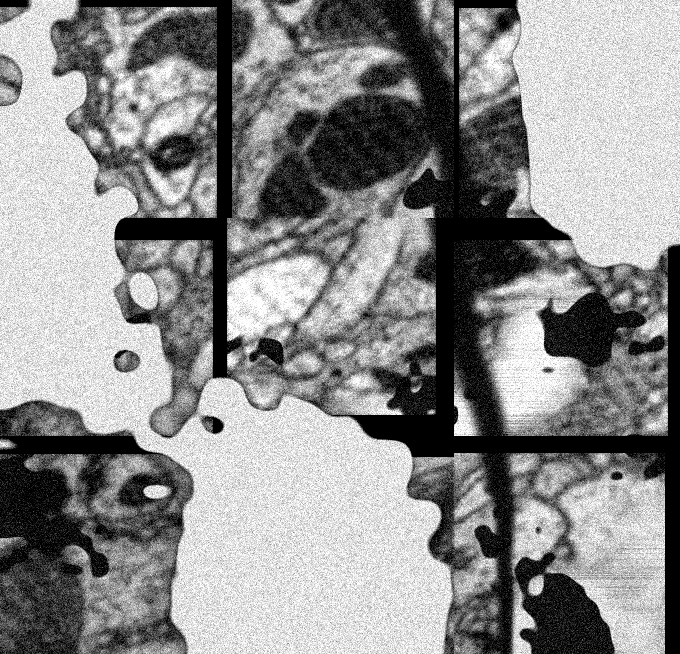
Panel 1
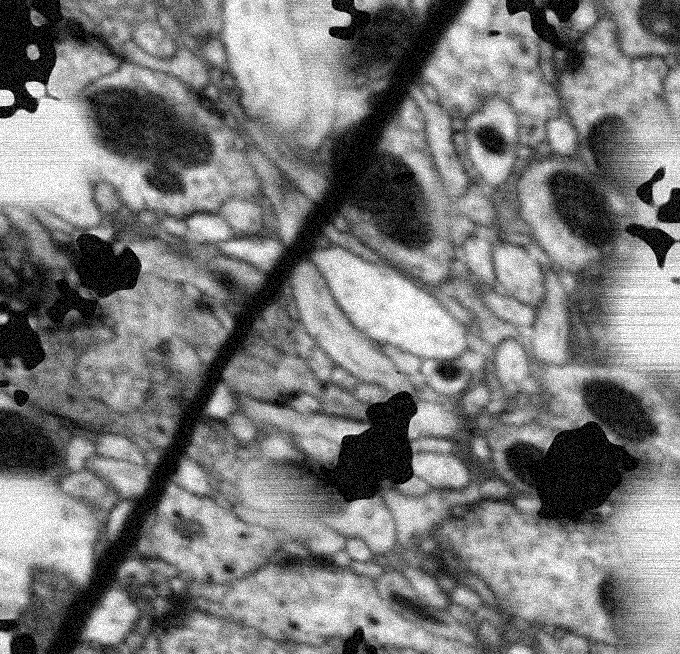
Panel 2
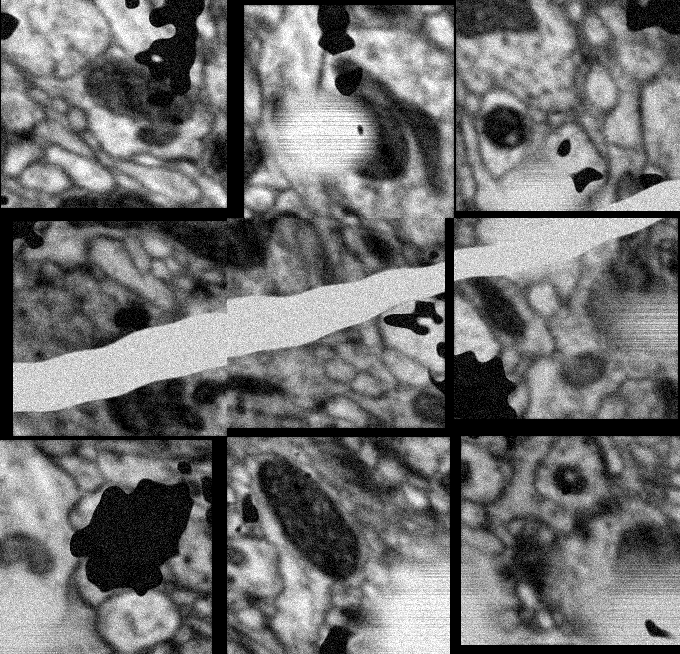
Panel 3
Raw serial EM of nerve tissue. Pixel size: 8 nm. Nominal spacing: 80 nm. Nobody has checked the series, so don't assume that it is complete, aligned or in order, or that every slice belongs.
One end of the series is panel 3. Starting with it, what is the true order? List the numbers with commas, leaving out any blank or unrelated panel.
3, 1, 2

